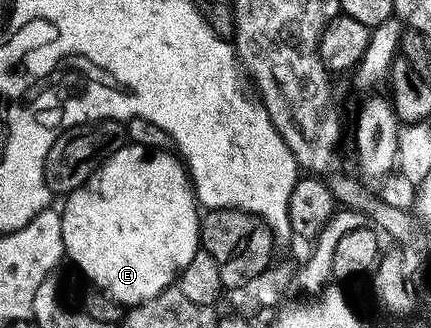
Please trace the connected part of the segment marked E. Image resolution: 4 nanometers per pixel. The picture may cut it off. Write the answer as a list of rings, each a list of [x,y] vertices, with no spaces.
[[[127,143],[107,158],[91,179],[68,194],[64,201],[65,206],[60,206],[59,212],[65,257],[81,268],[82,275],[89,280],[92,288],[101,289],[123,306],[142,305],[147,299],[155,299],[155,295],[170,288],[180,278],[183,267],[187,267],[187,263],[191,263],[199,252],[199,202],[184,164],[172,152],[142,149]]]

